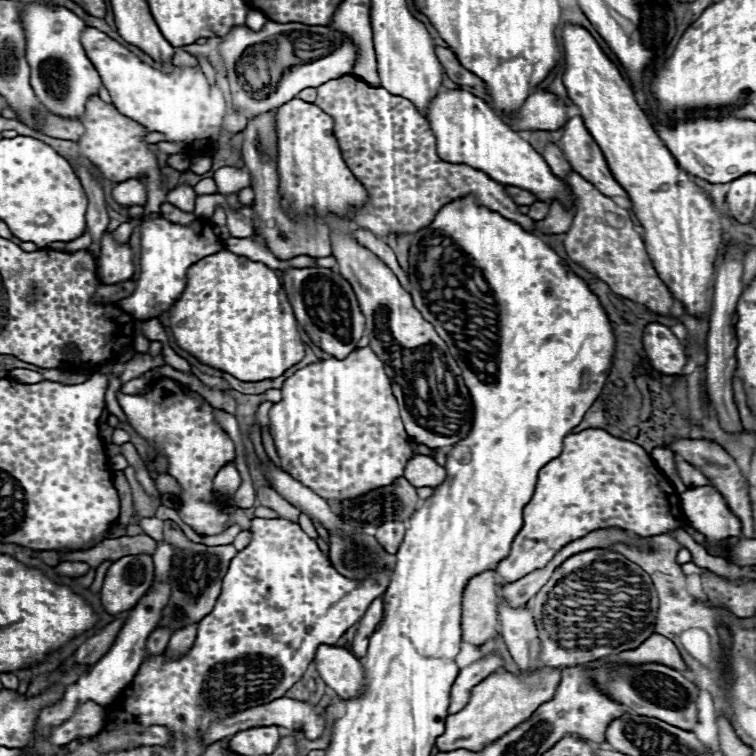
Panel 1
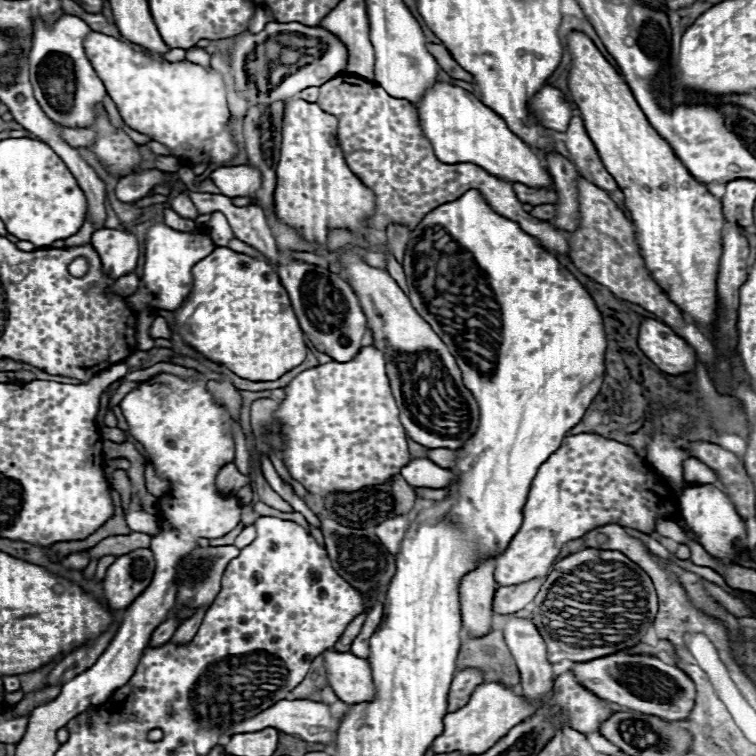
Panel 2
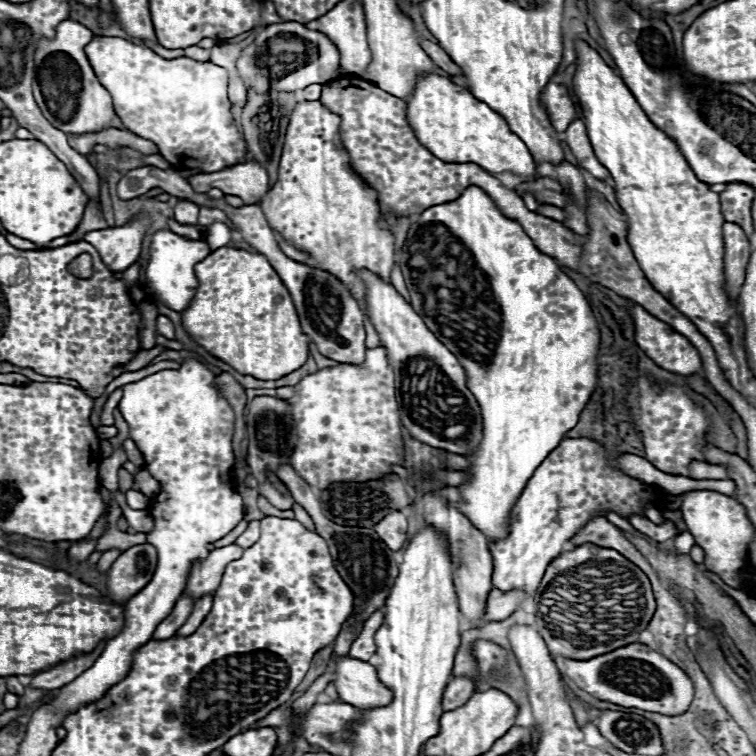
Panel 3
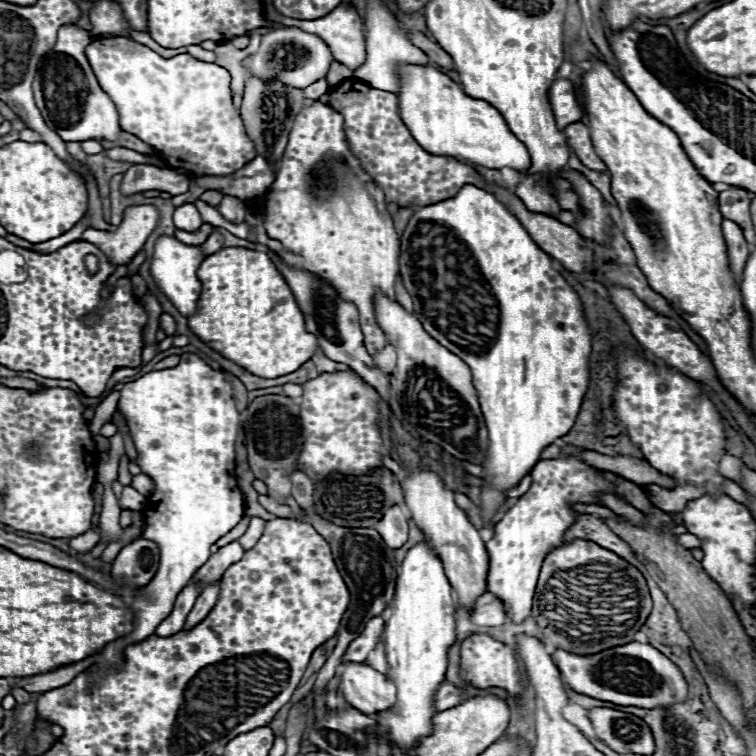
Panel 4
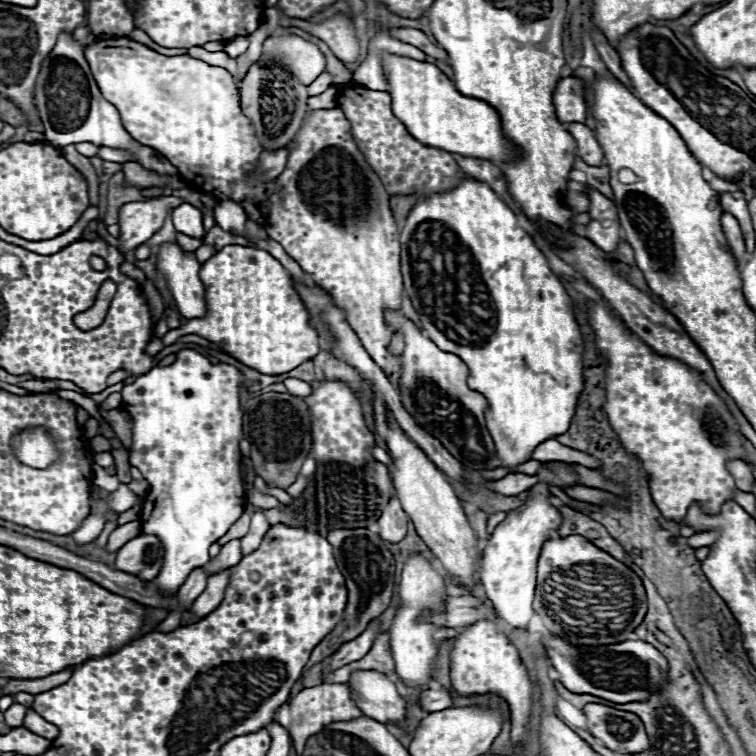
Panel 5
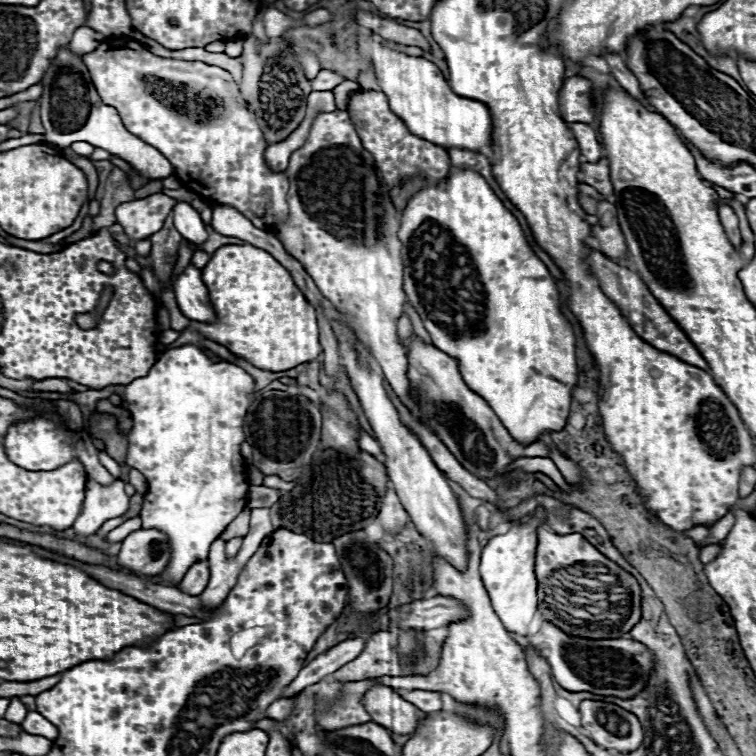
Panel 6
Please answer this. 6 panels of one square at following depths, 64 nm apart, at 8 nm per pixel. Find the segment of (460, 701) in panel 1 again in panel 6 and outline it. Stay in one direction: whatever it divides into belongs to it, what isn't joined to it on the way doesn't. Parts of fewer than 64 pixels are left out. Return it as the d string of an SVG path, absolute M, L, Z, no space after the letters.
M402 690L400 696L408 702L412 702L416 708L420 708L426 714L438 712L442 708L442 698L440 692L426 692L426 690Z

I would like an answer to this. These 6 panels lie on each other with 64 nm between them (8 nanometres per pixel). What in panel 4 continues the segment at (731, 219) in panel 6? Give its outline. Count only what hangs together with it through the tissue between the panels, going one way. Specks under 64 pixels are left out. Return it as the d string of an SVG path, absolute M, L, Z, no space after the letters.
M724 220L722 222L722 230L724 230L724 238L726 238L726 244L728 244L728 258L730 258L730 268L736 276L736 282L740 282L740 276L742 276L742 270L744 270L744 264L748 260L748 246L746 246L746 240L742 236L742 230L736 222L732 220Z

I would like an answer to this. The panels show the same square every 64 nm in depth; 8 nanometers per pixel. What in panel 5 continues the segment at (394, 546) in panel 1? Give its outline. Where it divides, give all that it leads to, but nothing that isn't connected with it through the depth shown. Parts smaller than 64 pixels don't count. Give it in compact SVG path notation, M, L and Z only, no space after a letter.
M390 498L388 506L384 508L384 512L378 518L380 522L380 534L384 540L388 542L400 542L406 536L406 524L408 524L408 516L402 510L398 498Z

